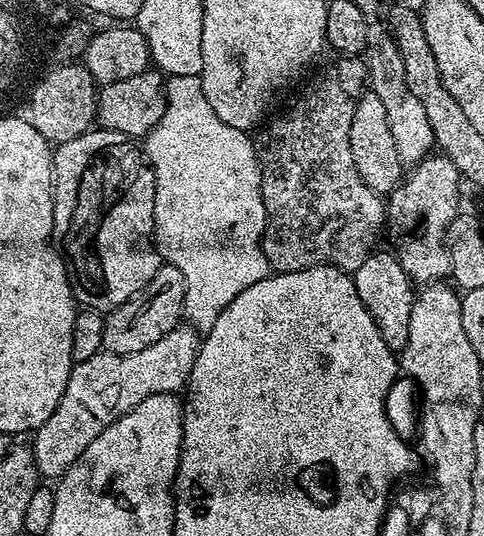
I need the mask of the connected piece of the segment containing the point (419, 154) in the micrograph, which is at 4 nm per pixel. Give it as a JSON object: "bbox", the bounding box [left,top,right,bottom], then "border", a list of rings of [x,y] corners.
{"bbox":[362,19,434,166],"border":[[[373,19],[369,23],[368,48],[362,53],[362,59],[368,67],[370,91],[386,110],[386,122],[390,122],[390,134],[394,134],[400,163],[405,166],[419,164],[434,148],[430,121],[426,119],[426,110],[422,110],[422,102],[410,94],[410,86],[406,84],[406,66],[402,66],[402,54],[398,54],[398,46],[383,19]]]}

